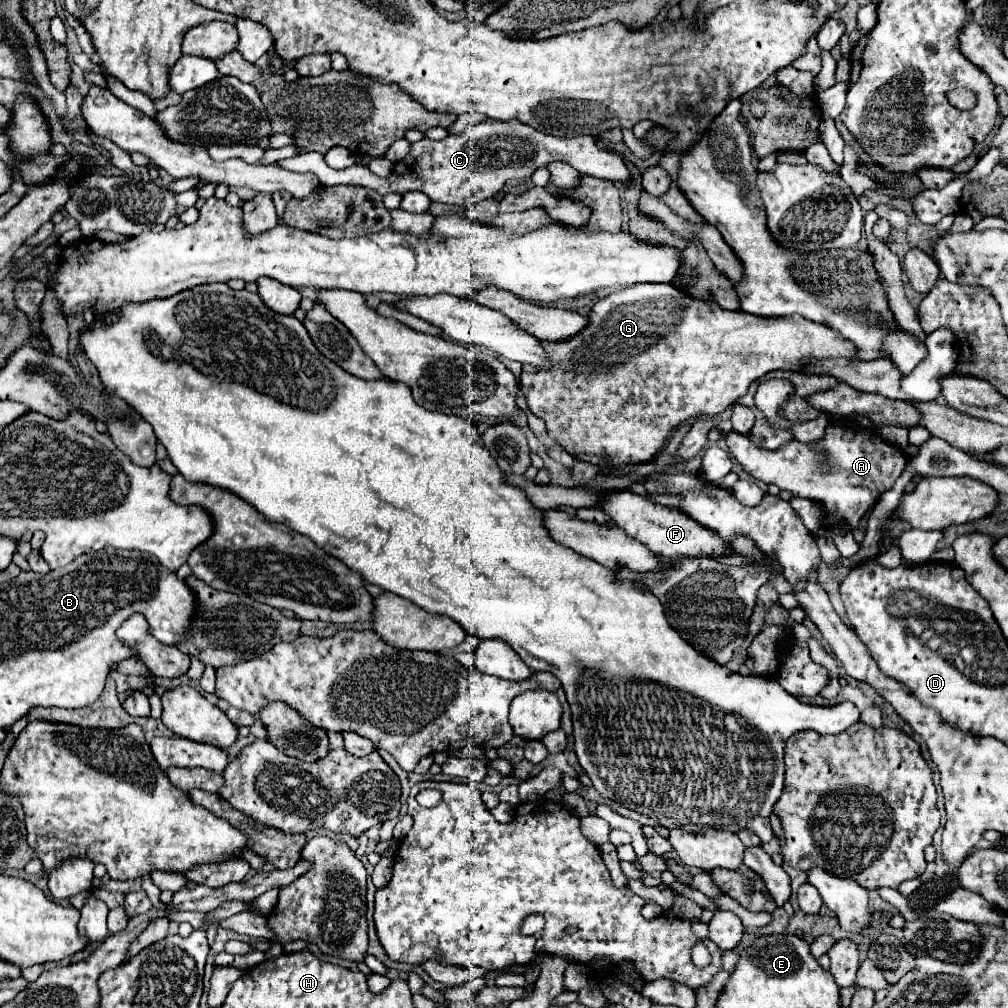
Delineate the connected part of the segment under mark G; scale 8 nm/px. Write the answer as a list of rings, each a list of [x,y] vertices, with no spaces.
[[[635,284],[631,288],[619,290],[609,294],[607,298],[599,300],[593,306],[593,312],[589,314],[589,326],[577,334],[571,340],[565,342],[543,342],[543,348],[547,352],[549,362],[553,364],[551,370],[539,370],[539,368],[525,368],[525,372],[521,374],[521,382],[519,388],[527,398],[529,410],[541,418],[547,426],[547,434],[571,456],[575,456],[577,460],[583,462],[591,462],[597,466],[605,466],[605,464],[613,464],[617,468],[627,468],[627,466],[635,466],[635,464],[643,464],[649,462],[659,448],[667,442],[669,434],[681,426],[685,420],[689,418],[699,418],[699,416],[707,416],[713,418],[717,414],[721,414],[727,406],[735,404],[737,398],[741,398],[749,384],[755,382],[757,378],[761,378],[767,372],[773,370],[791,370],[791,372],[799,372],[803,368],[803,360],[805,358],[847,358],[847,360],[855,360],[855,346],[847,340],[843,340],[835,330],[811,322],[799,314],[793,316],[781,316],[781,318],[763,318],[763,316],[755,316],[755,314],[747,314],[747,312],[731,312],[731,310],[723,310],[719,308],[715,302],[703,302],[697,298],[691,298],[687,294],[683,294],[679,288],[671,286],[671,284]]]

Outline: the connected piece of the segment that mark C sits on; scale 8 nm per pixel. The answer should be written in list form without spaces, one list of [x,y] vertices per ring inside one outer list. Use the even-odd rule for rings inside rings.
[[[485,120],[481,124],[469,126],[463,134],[449,134],[445,140],[439,140],[439,142],[423,138],[411,144],[409,154],[395,164],[391,176],[387,178],[379,178],[371,174],[371,170],[363,164],[353,164],[345,170],[333,170],[325,164],[319,152],[299,154],[299,156],[281,160],[277,164],[293,172],[313,172],[323,186],[355,184],[355,186],[371,188],[379,192],[381,196],[391,192],[405,194],[405,192],[419,190],[427,194],[431,202],[469,206],[469,204],[477,204],[481,200],[493,198],[501,190],[501,186],[505,186],[509,180],[521,182],[529,178],[537,168],[543,168],[555,160],[571,164],[575,170],[579,170],[585,176],[621,182],[623,186],[633,184],[633,178],[629,176],[629,170],[625,162],[621,160],[621,156],[611,150],[597,148],[595,138],[591,136],[557,138],[557,136],[543,134],[519,120],[509,120],[509,122]]]

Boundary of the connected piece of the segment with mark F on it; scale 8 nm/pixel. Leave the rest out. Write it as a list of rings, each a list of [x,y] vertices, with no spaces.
[[[611,492],[603,504],[603,510],[613,518],[615,524],[619,524],[629,536],[643,540],[643,544],[647,548],[651,548],[651,552],[665,556],[665,558],[699,558],[699,556],[731,556],[733,550],[731,546],[723,544],[723,538],[717,532],[711,532],[709,528],[703,528],[699,522],[691,520],[691,516],[687,516],[681,510],[675,508],[667,508],[661,504],[655,504],[649,498],[637,496],[633,492]]]

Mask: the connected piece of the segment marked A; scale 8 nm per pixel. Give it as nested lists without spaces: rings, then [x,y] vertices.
[[[827,426],[819,444],[799,444],[797,440],[791,440],[791,444],[785,444],[775,452],[765,452],[751,442],[749,436],[735,430],[725,436],[725,442],[733,458],[753,478],[775,484],[797,498],[821,502],[825,508],[825,528],[837,524],[845,524],[851,530],[859,528],[861,518],[879,502],[879,496],[895,484],[907,464],[903,450],[881,440],[873,428]]]

